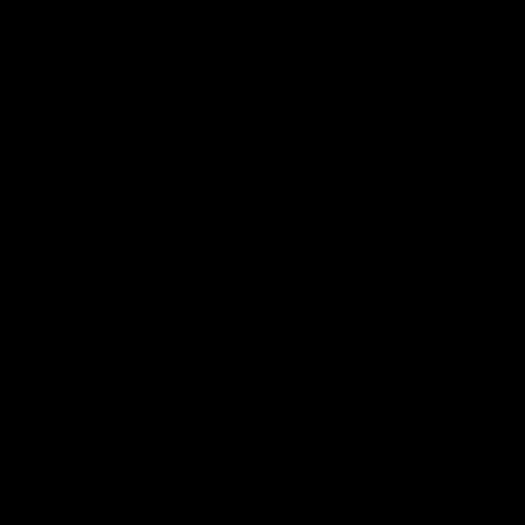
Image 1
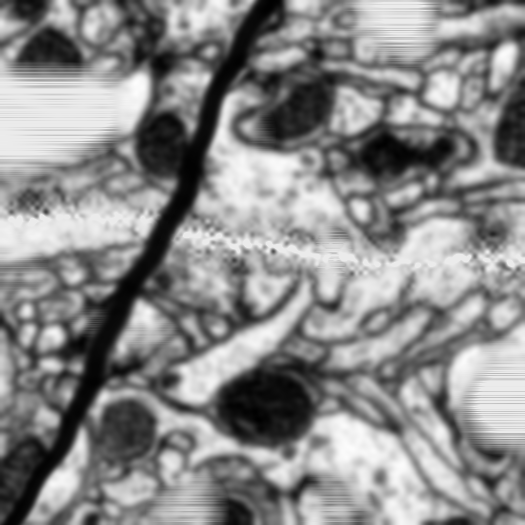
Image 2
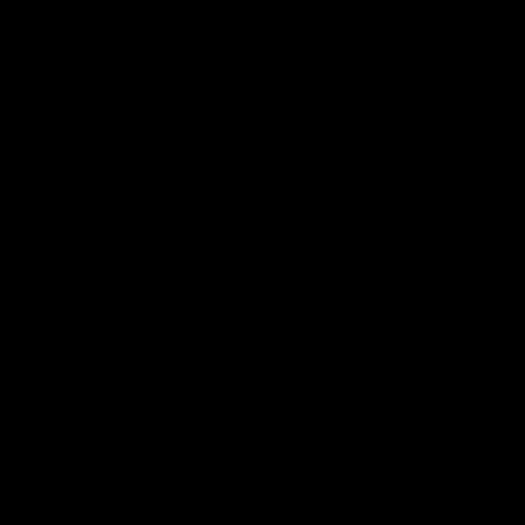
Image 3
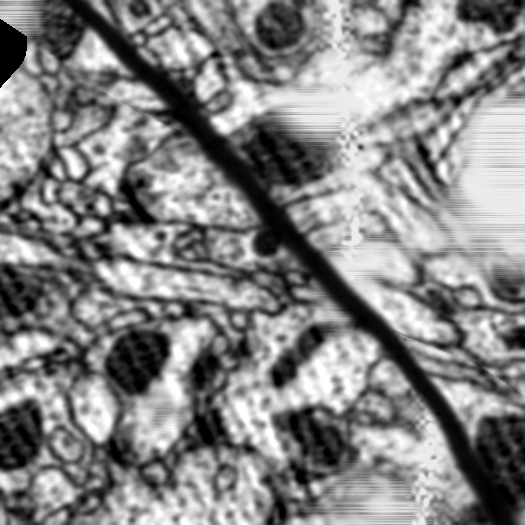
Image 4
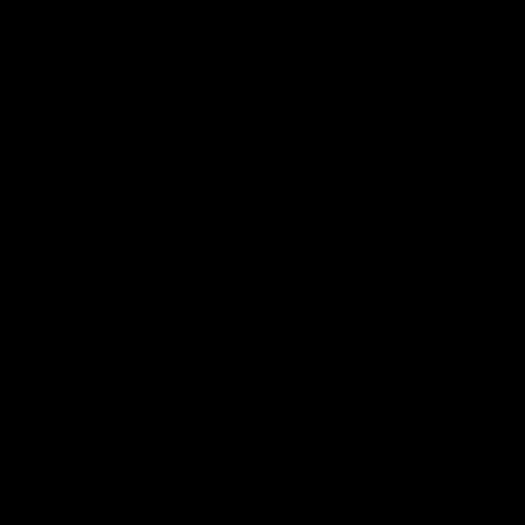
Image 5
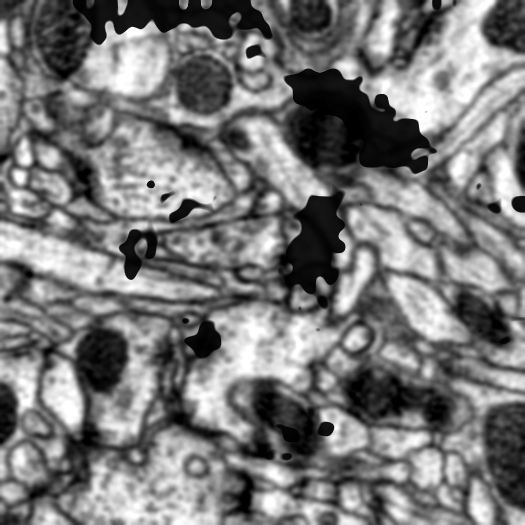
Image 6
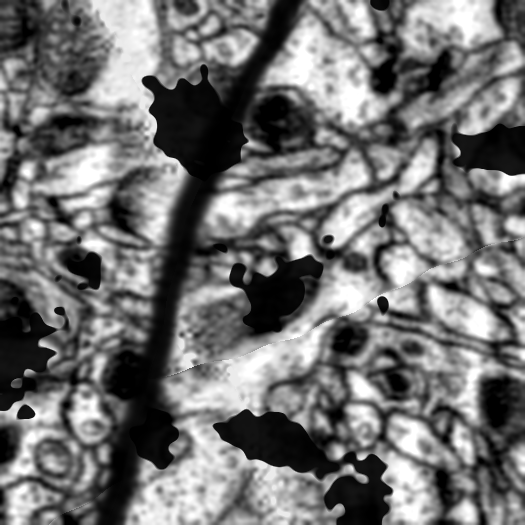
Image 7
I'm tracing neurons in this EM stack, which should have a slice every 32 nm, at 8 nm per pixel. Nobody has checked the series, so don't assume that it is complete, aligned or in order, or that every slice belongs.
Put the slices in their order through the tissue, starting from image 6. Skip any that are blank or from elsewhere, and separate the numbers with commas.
6, 2, 4, 7

